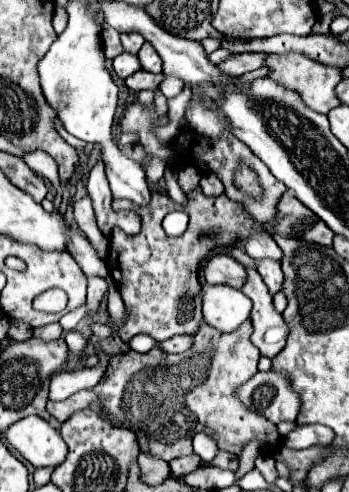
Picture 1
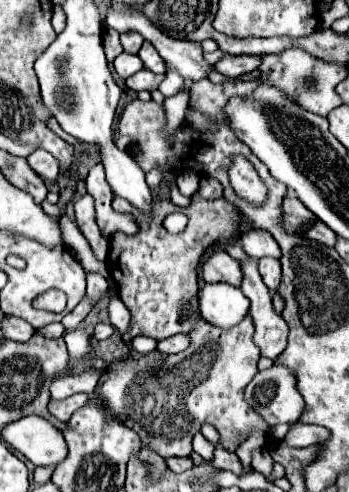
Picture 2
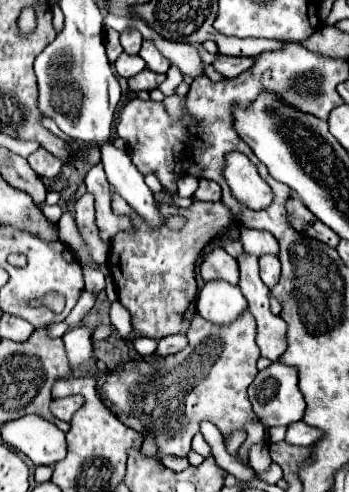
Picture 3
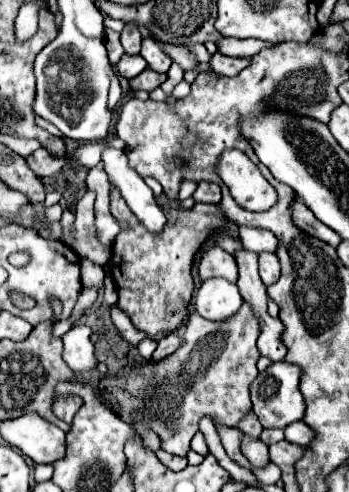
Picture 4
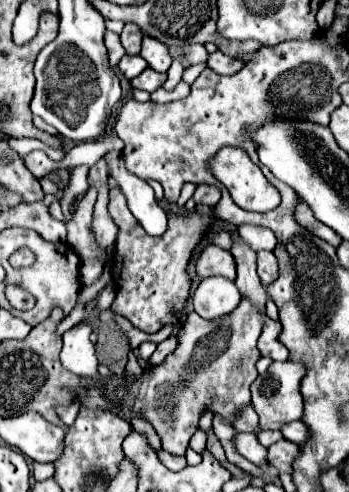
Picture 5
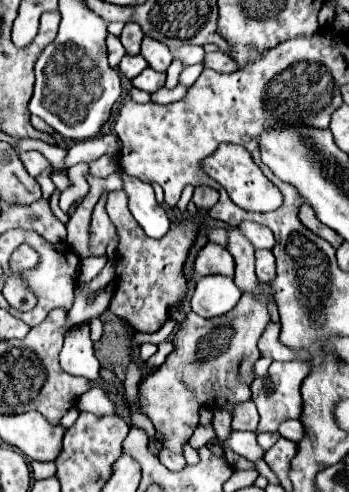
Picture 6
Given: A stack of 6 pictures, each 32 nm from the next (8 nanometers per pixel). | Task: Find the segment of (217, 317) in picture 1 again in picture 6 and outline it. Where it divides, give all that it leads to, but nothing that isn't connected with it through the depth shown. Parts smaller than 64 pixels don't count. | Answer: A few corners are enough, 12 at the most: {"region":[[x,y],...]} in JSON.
{"region":[[204,276],[192,294],[202,318],[222,316],[242,292],[230,276]]}

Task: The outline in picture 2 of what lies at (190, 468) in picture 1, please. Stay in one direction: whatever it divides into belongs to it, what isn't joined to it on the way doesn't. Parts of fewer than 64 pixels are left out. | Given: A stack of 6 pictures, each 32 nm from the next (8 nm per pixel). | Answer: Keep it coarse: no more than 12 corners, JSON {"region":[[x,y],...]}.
{"region":[[166,458],[172,472],[186,472],[192,468],[190,458]]}

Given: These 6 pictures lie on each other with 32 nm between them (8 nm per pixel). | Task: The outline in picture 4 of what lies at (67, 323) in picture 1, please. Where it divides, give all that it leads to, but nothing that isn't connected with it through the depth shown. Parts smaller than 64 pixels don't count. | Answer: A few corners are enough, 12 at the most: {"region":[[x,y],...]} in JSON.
{"region":[[98,288],[80,292],[70,320],[78,321],[98,297]]}

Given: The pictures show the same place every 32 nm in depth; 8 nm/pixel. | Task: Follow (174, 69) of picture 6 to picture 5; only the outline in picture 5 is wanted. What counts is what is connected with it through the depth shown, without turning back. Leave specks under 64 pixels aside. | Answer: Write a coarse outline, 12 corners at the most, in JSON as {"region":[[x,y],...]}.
{"region":[[174,60],[168,74],[168,80],[164,82],[166,90],[180,82],[182,78],[182,64]]}

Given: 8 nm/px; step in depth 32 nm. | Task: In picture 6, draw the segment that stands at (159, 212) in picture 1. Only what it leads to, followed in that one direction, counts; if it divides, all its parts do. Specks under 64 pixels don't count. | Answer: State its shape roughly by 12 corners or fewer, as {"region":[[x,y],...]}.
{"region":[[124,190],[106,212],[120,236],[108,310],[156,332],[186,294],[196,224],[152,240]]}

